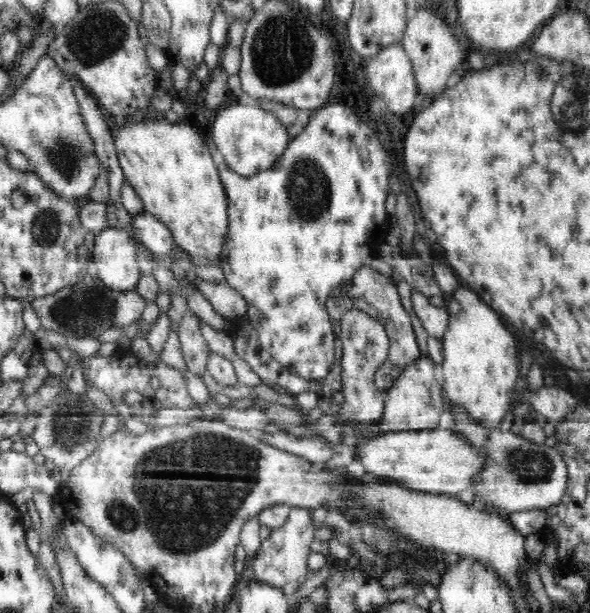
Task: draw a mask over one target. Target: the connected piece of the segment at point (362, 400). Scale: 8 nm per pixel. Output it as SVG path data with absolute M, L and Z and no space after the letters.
M350 310L341 317L341 379L345 401L339 405L338 421L342 424L370 424L378 422L383 416L385 393L375 385L375 373L388 359L390 341L384 325L360 310Z

